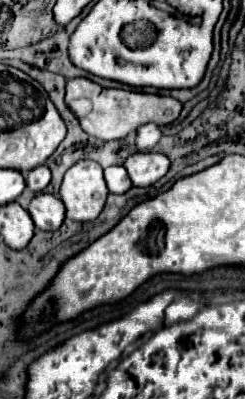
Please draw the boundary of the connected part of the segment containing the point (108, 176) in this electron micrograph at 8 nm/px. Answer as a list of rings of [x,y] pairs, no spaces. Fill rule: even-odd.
[[[123,166],[105,168],[105,180],[107,180],[109,192],[113,192],[113,194],[123,194],[131,188],[131,180],[129,180],[127,170]]]

